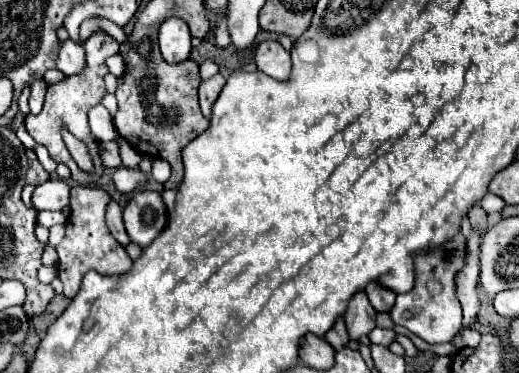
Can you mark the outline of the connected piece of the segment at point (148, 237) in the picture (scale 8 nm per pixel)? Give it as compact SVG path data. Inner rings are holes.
M139 192L123 208L123 224L127 236L141 248L153 242L153 238L165 228L165 222L167 210L157 192Z

